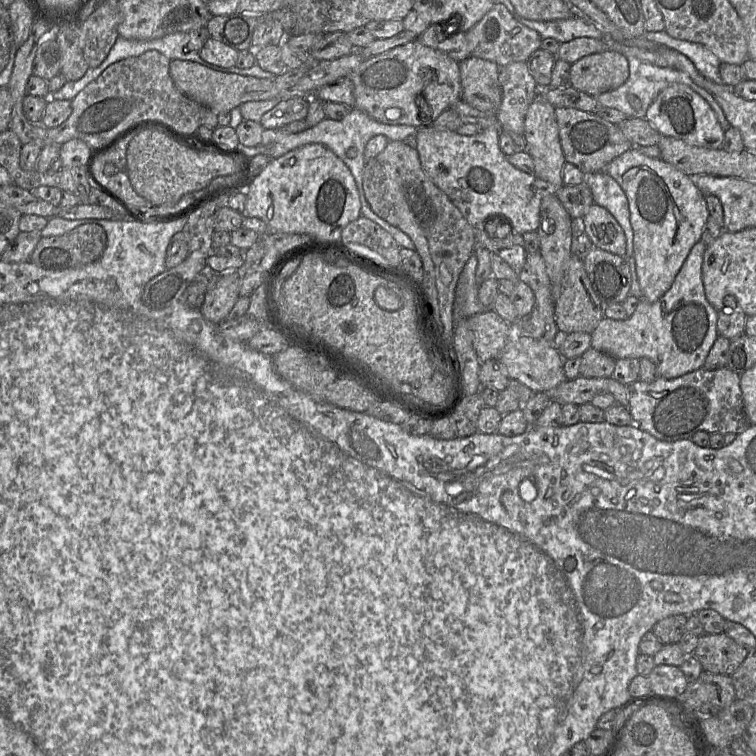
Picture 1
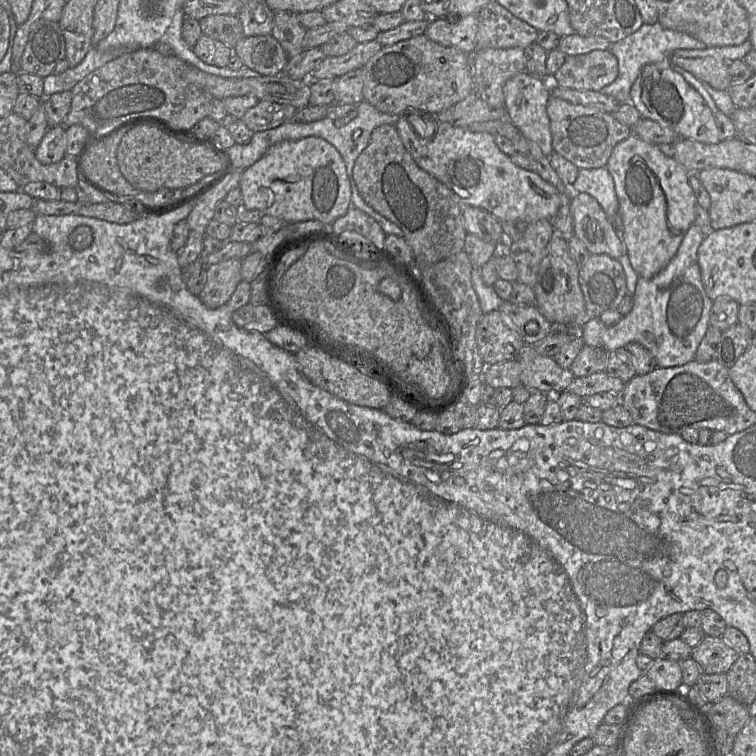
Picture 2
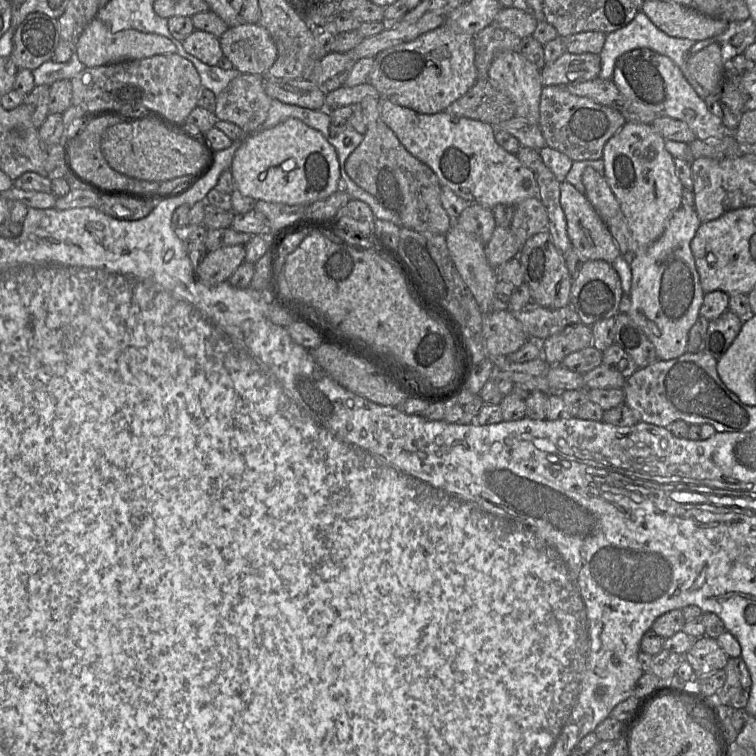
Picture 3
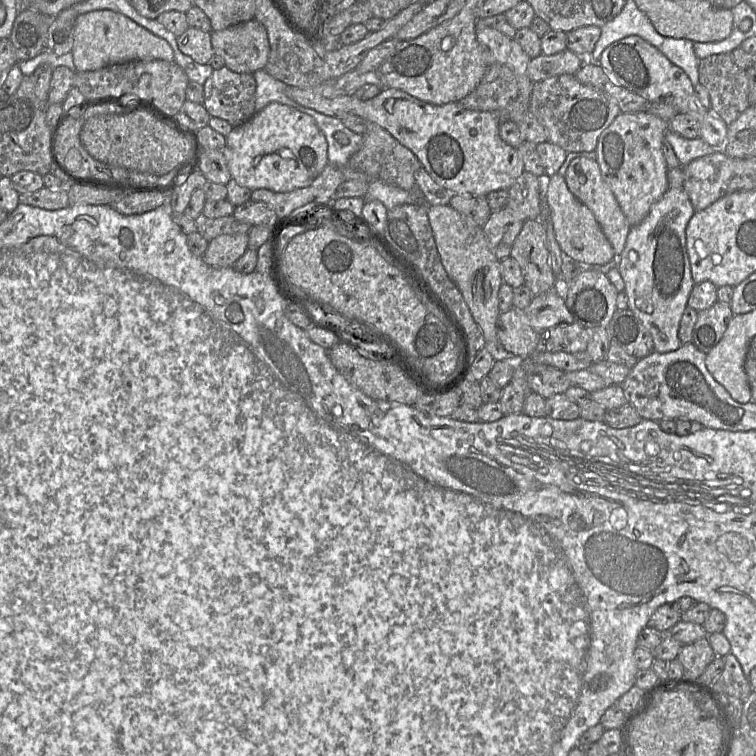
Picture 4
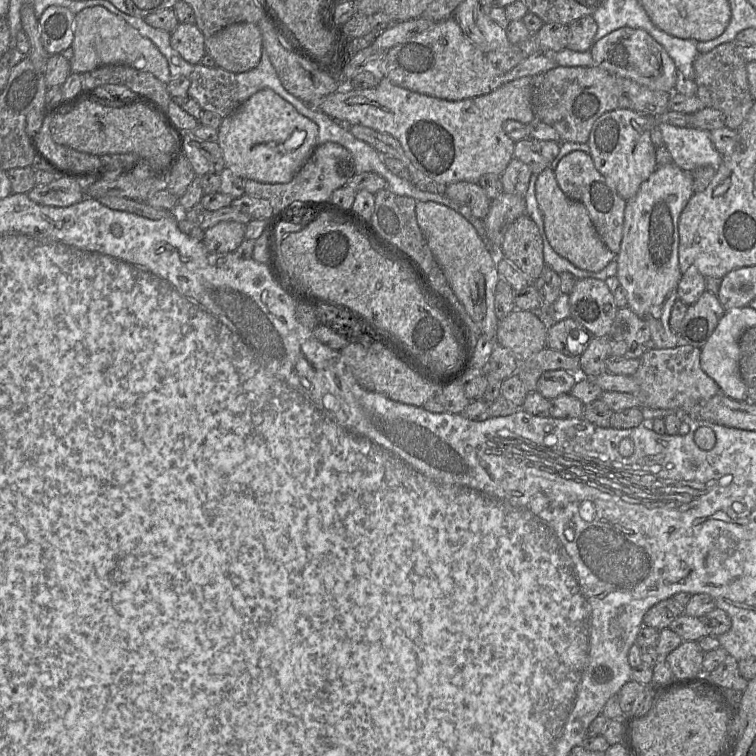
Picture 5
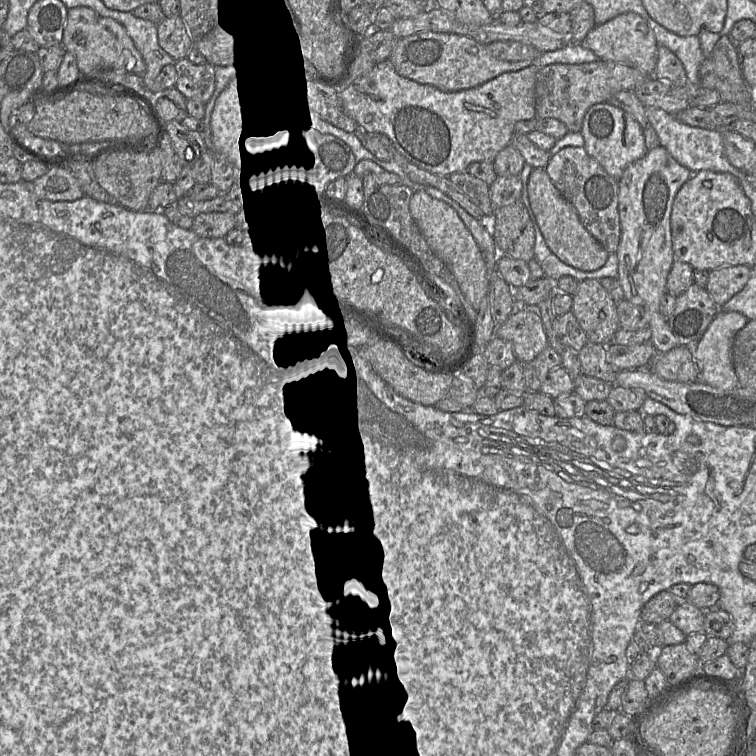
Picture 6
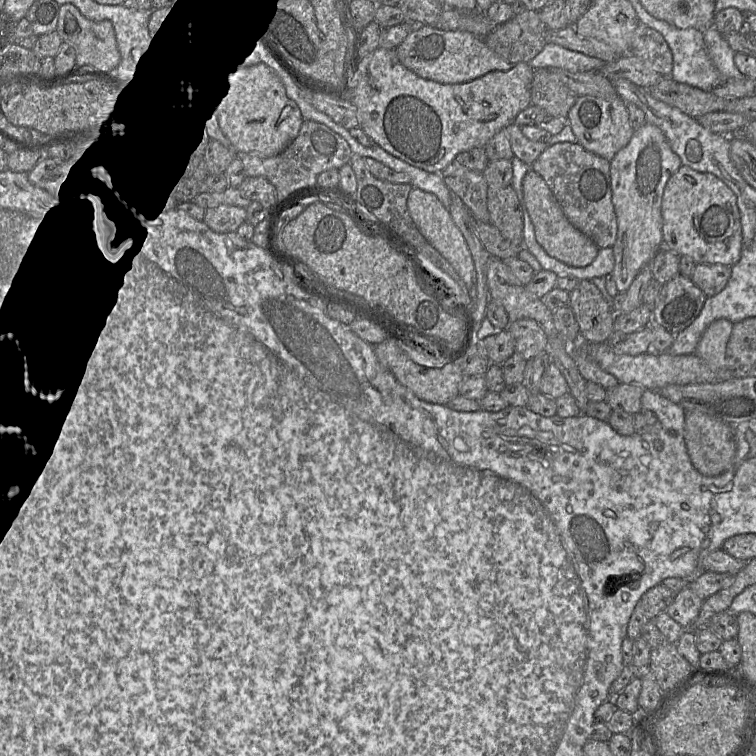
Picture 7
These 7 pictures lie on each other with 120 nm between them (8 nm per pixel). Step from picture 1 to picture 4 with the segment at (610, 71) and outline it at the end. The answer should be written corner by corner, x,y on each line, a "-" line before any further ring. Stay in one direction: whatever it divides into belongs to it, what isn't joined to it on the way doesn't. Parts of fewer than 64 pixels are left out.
566,49
558,54
550,56
541,54
530,59
527,75
536,83
558,75
576,75
583,64
583,57

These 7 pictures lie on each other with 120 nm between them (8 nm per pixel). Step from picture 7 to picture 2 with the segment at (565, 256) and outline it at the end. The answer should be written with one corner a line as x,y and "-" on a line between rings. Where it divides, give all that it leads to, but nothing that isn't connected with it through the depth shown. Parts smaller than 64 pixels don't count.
572,192
569,205
573,234
584,243
590,254
607,254
614,259
619,259
622,255
622,241
599,203
586,193

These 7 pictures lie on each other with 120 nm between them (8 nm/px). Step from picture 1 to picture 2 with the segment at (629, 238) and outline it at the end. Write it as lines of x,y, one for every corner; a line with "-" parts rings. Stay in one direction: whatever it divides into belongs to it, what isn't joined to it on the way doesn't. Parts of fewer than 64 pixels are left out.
607,167
579,169
577,179
571,184
571,187
572,192
586,193
599,203
622,241
623,225
619,200
613,178

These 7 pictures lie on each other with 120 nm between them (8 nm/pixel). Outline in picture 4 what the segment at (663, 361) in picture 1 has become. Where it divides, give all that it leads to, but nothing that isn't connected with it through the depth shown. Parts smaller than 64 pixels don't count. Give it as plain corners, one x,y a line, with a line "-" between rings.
669,187
662,197
652,205
642,222
631,227
625,248
618,258
618,269
625,282
625,292
628,297
628,309
650,332
654,351
659,353
672,352
682,346
678,338
679,324
695,284
686,249
685,229
695,212
684,188

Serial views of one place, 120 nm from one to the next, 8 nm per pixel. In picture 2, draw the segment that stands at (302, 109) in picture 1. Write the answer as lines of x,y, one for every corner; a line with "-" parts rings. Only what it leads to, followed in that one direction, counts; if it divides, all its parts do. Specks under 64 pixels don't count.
260,100
246,111
241,120
250,130
258,132
276,128
292,120
296,112
294,106

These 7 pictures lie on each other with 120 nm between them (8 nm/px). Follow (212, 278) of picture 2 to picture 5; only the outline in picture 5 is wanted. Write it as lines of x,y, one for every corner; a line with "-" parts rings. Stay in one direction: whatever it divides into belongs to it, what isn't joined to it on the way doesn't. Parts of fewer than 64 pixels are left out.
223,221
205,230
203,244
212,253
233,253
245,239
245,225

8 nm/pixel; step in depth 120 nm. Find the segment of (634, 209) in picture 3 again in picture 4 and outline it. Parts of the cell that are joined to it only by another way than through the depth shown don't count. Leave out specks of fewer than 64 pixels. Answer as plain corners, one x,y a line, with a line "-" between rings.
620,113
598,138
597,162
604,181
614,193
630,226
648,215
652,205
668,190
668,166
662,151
668,121
645,113

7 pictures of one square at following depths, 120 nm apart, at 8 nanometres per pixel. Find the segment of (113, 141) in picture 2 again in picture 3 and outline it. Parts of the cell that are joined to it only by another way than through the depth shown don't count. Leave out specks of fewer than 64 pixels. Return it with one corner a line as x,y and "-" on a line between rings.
98,117
87,121
78,134
67,143
67,161
70,171
75,175
86,178
105,189
127,191
142,197
153,197
168,194
179,188
179,183
173,181
149,182
121,174
111,168
101,150
101,140
104,131
122,120
117,117

